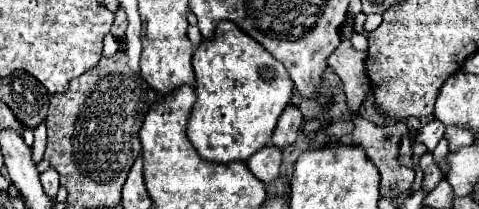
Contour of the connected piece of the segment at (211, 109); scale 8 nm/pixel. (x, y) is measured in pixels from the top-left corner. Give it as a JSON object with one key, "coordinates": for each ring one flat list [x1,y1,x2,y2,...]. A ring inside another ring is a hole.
{"coordinates":[[220,22,216,36,202,40,202,44,194,52,192,66,196,74,196,102,188,118,188,138,198,154,210,162,246,162,254,152,268,146,276,122,288,106,294,90,286,68,278,60,274,60,274,56,262,44,244,34,234,22]]}

